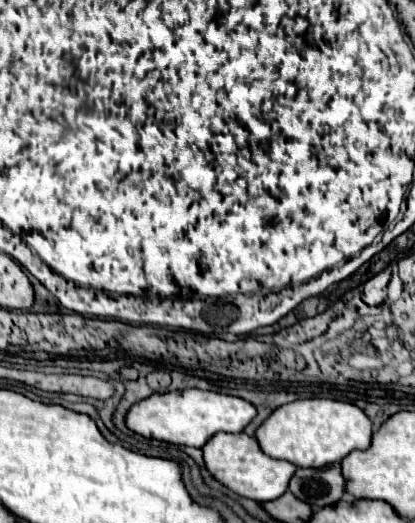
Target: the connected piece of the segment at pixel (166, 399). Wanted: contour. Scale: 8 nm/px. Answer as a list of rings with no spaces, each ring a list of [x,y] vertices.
[[[191,388],[191,390],[153,394],[151,398],[137,402],[127,414],[127,426],[145,438],[203,448],[207,440],[217,432],[231,432],[231,434],[243,432],[245,426],[255,416],[257,416],[257,408],[243,398]]]

